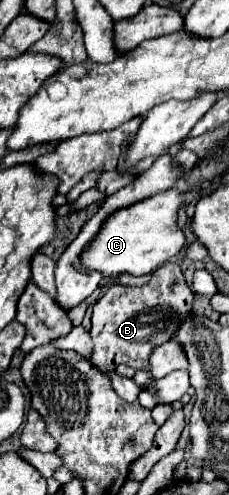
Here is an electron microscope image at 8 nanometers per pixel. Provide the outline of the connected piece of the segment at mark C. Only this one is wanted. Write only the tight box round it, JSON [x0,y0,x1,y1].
[80,189,202,279]

